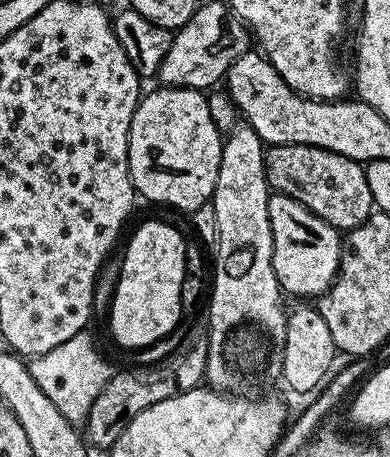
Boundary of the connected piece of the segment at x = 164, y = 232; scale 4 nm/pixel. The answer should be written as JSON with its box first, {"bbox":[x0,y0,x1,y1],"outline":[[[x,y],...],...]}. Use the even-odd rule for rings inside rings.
{"bbox":[112,219,186,347],"outline":[[[152,219],[132,235],[124,251],[116,296],[112,299],[112,335],[124,347],[152,347],[182,320],[180,294],[184,280],[186,239],[176,227]]]}

